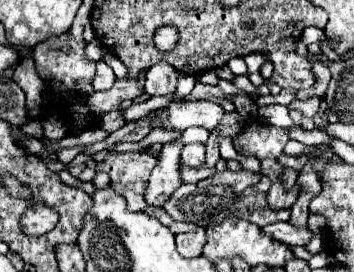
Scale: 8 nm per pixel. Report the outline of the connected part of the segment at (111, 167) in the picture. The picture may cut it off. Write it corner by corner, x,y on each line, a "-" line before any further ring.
109,153
105,161
97,163
97,171
103,171
111,177
111,189
125,197
129,211
143,211
147,207
143,193
149,181
149,173
155,165
157,165
157,159
149,153

